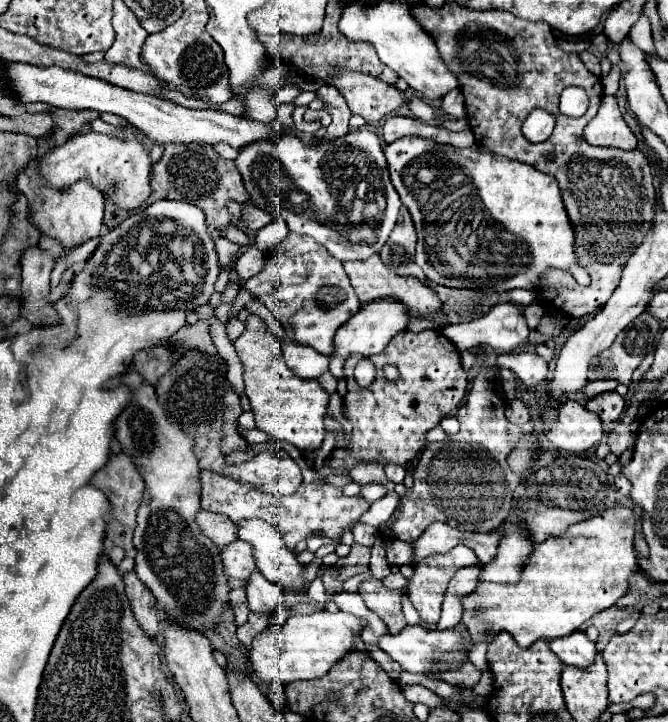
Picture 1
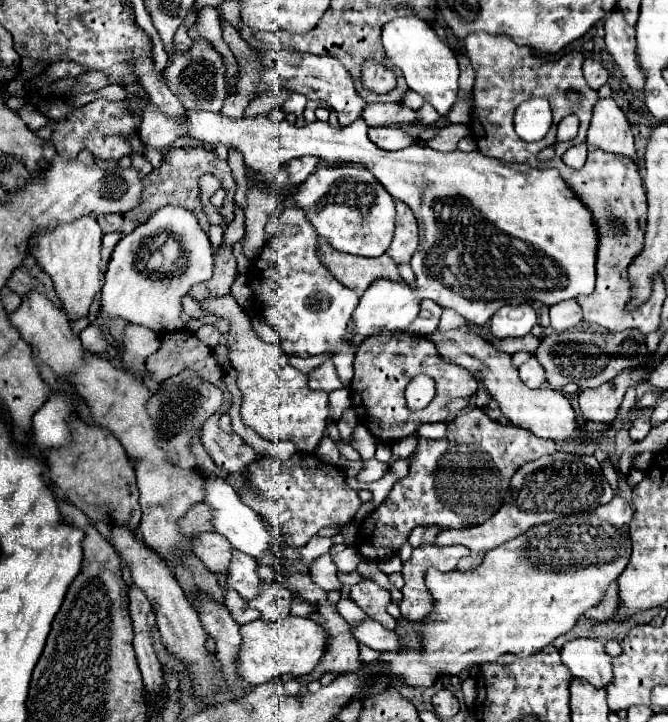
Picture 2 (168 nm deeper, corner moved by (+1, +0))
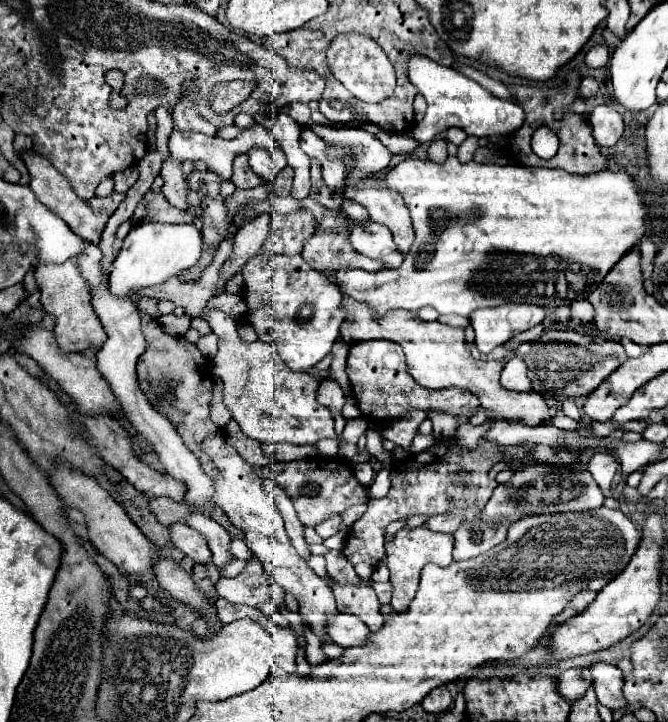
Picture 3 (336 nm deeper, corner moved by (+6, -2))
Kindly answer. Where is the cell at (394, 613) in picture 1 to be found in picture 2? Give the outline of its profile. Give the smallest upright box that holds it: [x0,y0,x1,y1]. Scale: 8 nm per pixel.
[349,579,397,631]

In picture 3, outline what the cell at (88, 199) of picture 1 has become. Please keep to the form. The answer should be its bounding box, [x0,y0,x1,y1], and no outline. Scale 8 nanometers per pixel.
[36,259,106,353]

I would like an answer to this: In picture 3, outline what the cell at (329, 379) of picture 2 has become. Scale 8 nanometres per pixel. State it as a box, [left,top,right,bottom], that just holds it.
[316,381,346,411]

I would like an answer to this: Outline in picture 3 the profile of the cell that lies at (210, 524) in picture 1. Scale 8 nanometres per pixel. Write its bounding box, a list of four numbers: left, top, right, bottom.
[150,497,190,525]

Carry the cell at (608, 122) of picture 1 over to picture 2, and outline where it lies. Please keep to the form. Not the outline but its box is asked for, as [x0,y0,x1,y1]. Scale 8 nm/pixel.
[587,97,637,159]

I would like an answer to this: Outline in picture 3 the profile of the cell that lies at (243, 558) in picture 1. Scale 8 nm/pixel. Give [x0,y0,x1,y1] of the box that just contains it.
[168,523,212,563]

